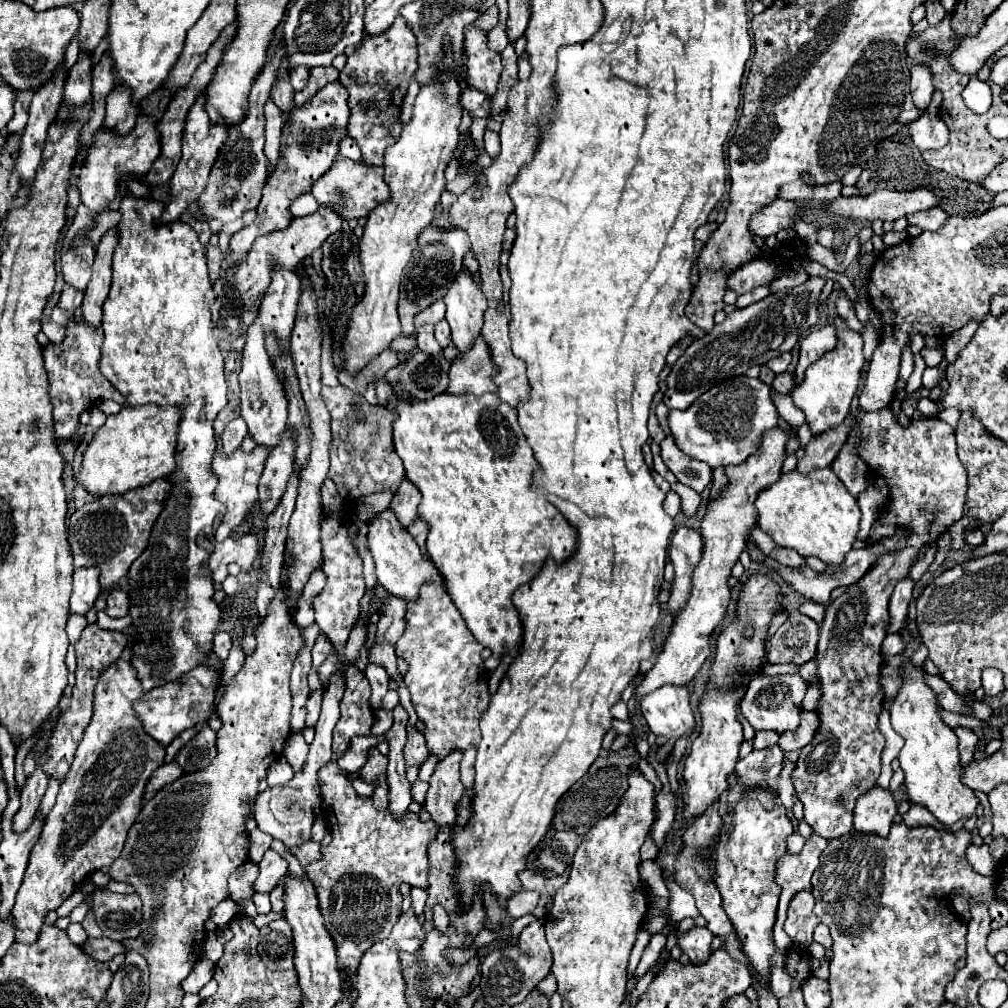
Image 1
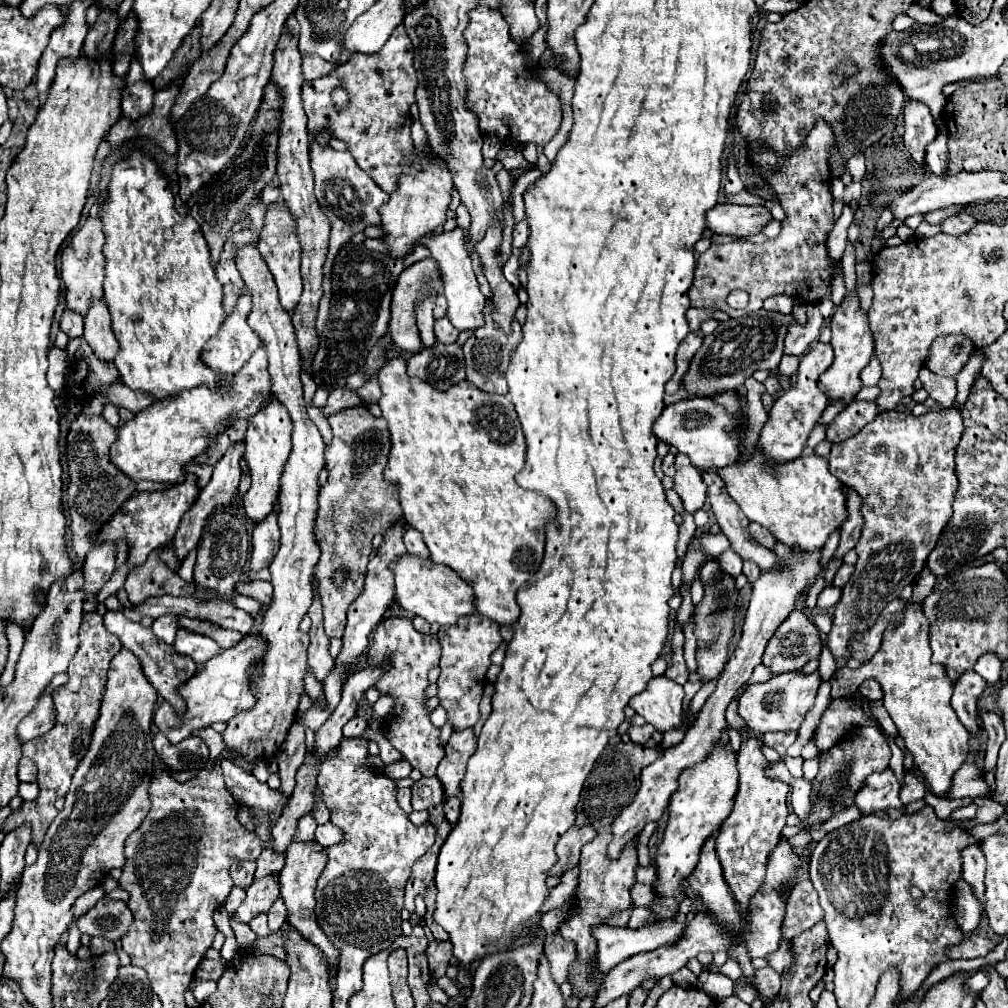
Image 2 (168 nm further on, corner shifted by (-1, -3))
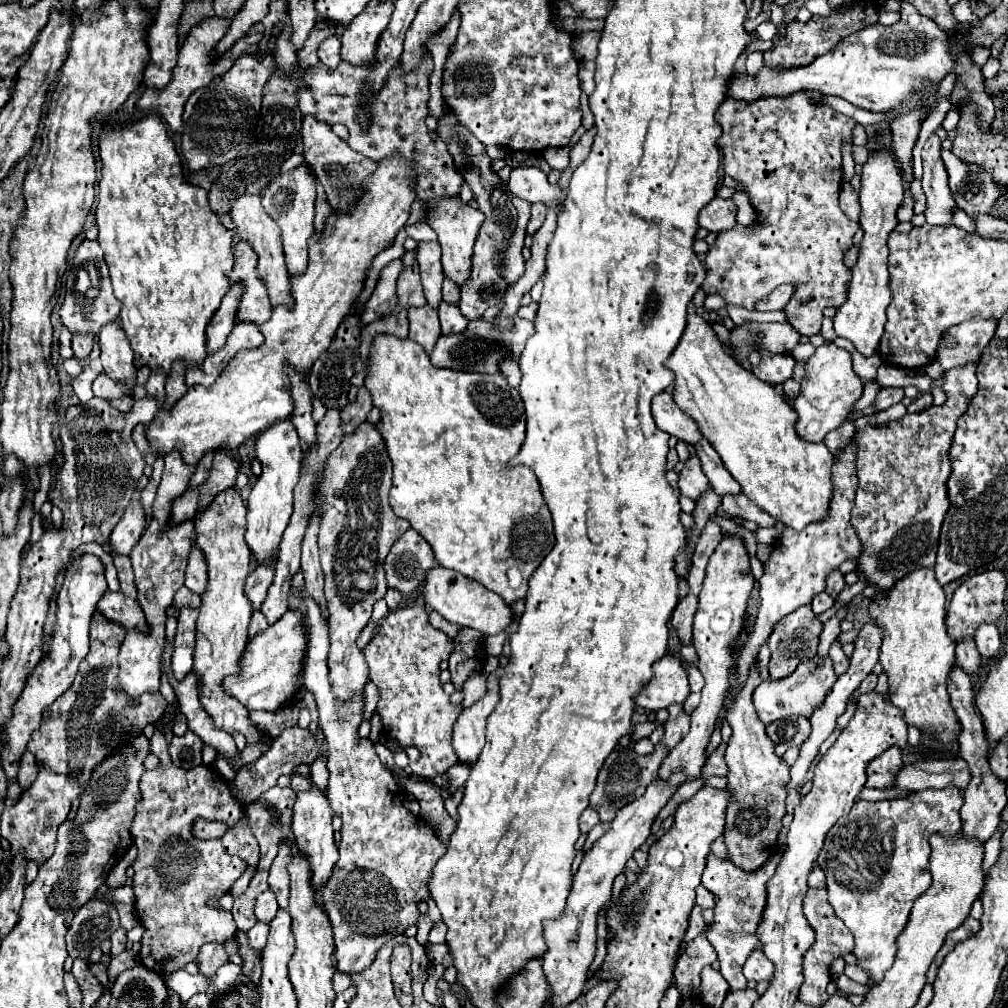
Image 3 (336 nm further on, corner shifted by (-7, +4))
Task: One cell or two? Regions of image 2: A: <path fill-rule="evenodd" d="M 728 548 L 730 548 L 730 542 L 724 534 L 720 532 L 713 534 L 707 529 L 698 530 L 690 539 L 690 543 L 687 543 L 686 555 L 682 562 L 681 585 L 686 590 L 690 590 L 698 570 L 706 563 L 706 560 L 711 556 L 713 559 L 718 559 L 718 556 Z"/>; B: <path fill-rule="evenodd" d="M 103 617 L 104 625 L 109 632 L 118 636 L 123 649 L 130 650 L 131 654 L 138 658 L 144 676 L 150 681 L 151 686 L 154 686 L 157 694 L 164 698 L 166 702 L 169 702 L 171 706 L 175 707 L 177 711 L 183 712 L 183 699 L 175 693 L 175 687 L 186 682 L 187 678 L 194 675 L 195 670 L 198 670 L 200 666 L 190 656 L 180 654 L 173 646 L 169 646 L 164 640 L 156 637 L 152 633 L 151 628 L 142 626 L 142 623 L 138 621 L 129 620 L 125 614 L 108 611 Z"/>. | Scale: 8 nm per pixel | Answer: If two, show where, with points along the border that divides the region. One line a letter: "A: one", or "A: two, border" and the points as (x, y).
A: one
B: one

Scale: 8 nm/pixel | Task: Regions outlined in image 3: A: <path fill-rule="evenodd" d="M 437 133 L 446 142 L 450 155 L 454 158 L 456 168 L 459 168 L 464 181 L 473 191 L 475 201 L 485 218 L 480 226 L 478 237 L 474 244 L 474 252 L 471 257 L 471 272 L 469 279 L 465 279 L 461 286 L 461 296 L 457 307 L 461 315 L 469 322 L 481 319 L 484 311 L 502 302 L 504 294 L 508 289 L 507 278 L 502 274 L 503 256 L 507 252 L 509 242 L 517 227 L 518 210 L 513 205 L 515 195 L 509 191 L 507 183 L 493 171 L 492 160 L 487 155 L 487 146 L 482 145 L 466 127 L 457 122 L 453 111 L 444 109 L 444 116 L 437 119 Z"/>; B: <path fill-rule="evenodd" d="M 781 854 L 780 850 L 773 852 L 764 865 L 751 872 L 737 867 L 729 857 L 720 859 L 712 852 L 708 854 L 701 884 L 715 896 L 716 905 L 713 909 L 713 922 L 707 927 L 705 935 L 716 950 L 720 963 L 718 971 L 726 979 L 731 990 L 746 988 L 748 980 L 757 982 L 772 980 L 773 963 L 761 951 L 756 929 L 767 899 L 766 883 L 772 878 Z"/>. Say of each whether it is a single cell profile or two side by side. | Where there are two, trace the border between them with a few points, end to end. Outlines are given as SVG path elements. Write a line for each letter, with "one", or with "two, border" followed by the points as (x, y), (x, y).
A: one
B: two, border (759, 948), (755, 948), (741, 966), (741, 973), (747, 980)

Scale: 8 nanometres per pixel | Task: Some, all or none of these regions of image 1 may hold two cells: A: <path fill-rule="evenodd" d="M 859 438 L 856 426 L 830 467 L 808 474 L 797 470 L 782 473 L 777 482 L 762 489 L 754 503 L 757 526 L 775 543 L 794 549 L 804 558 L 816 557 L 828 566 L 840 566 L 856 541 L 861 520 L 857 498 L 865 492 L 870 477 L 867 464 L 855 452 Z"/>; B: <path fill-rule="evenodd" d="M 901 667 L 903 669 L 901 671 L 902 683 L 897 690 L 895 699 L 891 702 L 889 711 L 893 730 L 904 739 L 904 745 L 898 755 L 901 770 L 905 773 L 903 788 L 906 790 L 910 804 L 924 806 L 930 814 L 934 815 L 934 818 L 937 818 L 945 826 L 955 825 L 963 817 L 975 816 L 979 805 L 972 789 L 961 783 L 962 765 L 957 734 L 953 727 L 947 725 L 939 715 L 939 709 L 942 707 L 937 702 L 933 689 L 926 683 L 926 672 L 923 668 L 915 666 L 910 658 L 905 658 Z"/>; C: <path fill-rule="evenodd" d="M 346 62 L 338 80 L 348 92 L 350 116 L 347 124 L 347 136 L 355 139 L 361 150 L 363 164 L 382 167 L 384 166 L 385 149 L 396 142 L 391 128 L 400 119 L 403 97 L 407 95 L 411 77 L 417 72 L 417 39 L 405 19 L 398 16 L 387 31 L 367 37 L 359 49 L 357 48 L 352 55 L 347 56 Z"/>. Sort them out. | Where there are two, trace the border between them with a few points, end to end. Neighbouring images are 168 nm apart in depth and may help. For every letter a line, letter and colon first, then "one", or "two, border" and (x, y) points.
A: two, border (830, 465), (830, 469), (845, 488), (856, 498)
B: one
C: one

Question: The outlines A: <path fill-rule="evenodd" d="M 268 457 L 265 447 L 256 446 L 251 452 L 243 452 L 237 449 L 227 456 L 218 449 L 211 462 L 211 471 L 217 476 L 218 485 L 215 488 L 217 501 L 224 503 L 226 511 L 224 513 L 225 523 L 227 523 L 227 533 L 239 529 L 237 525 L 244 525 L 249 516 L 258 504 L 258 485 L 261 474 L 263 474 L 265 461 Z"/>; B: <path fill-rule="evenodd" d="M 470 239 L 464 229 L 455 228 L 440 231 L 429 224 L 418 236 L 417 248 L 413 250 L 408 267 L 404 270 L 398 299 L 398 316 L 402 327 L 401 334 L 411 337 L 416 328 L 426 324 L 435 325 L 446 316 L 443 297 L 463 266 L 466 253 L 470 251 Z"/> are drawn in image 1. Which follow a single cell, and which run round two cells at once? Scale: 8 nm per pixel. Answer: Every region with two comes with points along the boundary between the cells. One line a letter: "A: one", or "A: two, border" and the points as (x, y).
A: one
B: two, border (441, 300), (436, 300), (427, 306), (413, 319), (416, 327)

